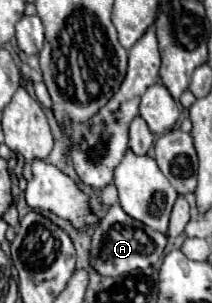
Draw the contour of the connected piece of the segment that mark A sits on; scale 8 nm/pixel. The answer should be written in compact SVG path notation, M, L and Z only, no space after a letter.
M112 205L102 219L102 225L94 229L92 241L90 241L90 253L88 261L94 271L98 271L104 277L118 277L126 275L134 269L146 269L146 267L160 267L160 259L166 247L166 235L154 233L152 229L146 229L140 221L134 221L128 217L120 205Z

